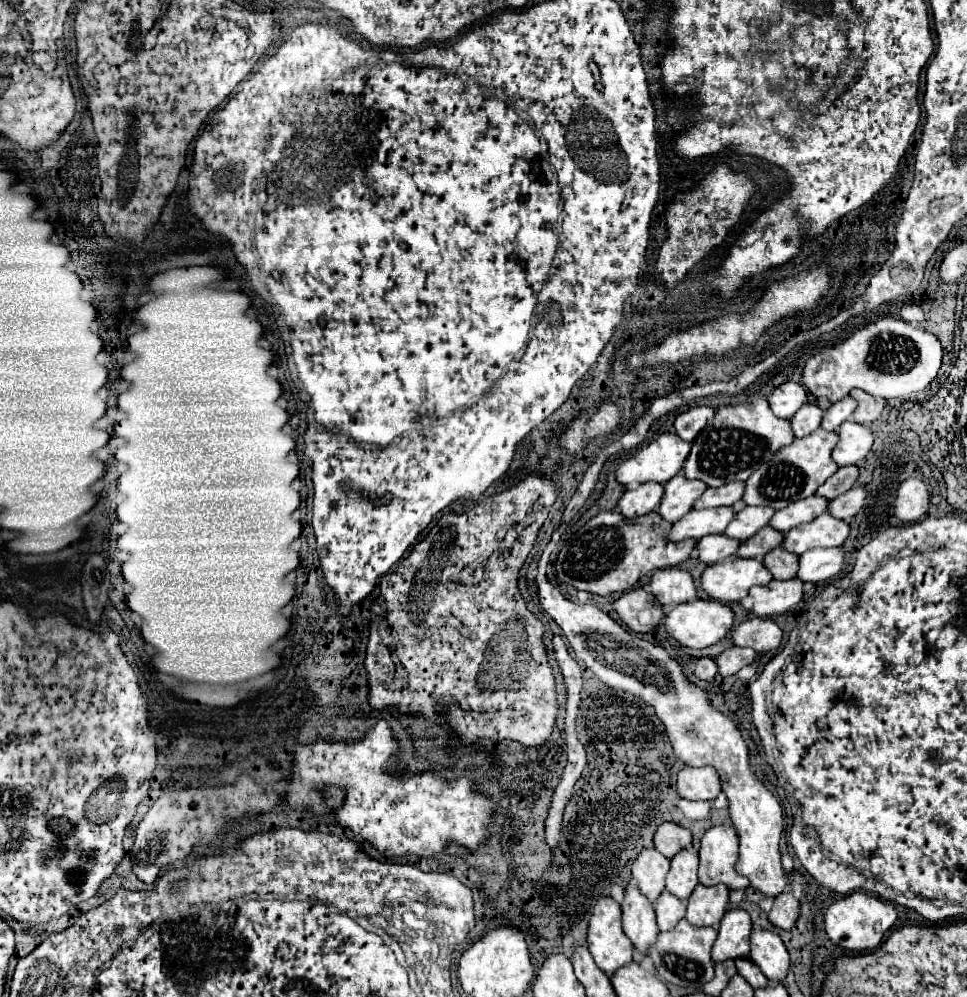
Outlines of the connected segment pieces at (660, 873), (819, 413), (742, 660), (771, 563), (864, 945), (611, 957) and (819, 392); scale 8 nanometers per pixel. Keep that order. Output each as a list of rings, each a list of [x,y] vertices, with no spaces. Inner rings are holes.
[[[643,849],[631,867],[635,885],[651,903],[655,903],[655,899],[663,893],[667,871],[669,871],[669,859],[665,859],[655,849]]]
[[[813,403],[803,405],[791,419],[795,437],[807,437],[815,429],[819,429],[821,417],[823,417],[823,409],[819,409],[817,405],[813,405]]]
[[[731,645],[729,649],[725,649],[715,661],[719,665],[719,675],[723,677],[729,677],[729,675],[735,675],[741,667],[753,663],[753,659],[757,657],[757,653],[749,647],[737,647],[737,645]]]
[[[783,547],[769,551],[763,563],[771,571],[773,579],[793,579],[799,569],[799,557],[795,557],[795,553],[787,553]]]
[[[855,891],[851,895],[835,901],[825,911],[825,931],[835,945],[849,949],[849,951],[865,953],[865,951],[873,951],[881,945],[885,933],[891,929],[895,919],[897,919],[897,913],[891,903],[887,903],[879,897],[873,897],[869,893]]]
[[[601,897],[593,909],[587,931],[587,947],[595,965],[609,977],[615,969],[633,961],[633,945],[621,929],[621,905],[611,897]]]
[[[885,317],[855,331],[839,345],[813,355],[805,363],[803,385],[817,399],[825,397],[831,403],[849,395],[853,387],[883,399],[907,399],[913,393],[923,391],[937,377],[941,357],[943,347],[933,333],[915,329],[897,317]]]

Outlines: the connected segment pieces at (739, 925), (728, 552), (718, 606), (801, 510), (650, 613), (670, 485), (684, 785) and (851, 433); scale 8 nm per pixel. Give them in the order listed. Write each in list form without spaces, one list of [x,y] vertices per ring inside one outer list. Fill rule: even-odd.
[[[731,909],[721,919],[719,935],[713,945],[713,961],[737,959],[749,955],[749,935],[751,935],[751,919],[749,913],[743,909]]]
[[[707,535],[697,541],[697,553],[703,563],[713,565],[717,561],[723,561],[723,559],[735,555],[739,545],[741,545],[741,541],[735,541],[727,535]]]
[[[697,599],[671,609],[665,619],[667,631],[685,647],[705,649],[721,641],[733,627],[735,613],[715,599]]]
[[[811,495],[807,499],[799,499],[791,505],[787,505],[785,509],[779,509],[773,519],[769,521],[771,527],[775,527],[781,533],[787,533],[789,529],[801,525],[801,523],[809,523],[815,517],[819,517],[821,513],[825,513],[829,507],[829,501],[825,497],[819,495]]]
[[[631,589],[623,593],[615,601],[615,611],[619,613],[621,621],[635,633],[655,631],[665,617],[659,601],[655,601],[655,597],[651,597],[651,593],[645,589]]]
[[[683,473],[675,475],[665,483],[665,495],[659,505],[659,515],[671,523],[679,521],[693,509],[693,501],[697,501],[705,489],[707,485],[703,485],[703,481],[691,481],[683,477]]]
[[[683,767],[677,777],[677,791],[689,801],[715,799],[721,793],[719,773],[715,773],[711,767]]]
[[[845,421],[839,429],[839,443],[833,449],[833,461],[843,465],[855,465],[871,451],[873,433],[869,427],[859,425],[855,421]]]

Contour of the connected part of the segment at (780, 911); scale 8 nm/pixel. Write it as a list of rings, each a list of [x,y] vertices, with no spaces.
[[[793,893],[777,895],[769,911],[769,921],[779,929],[791,929],[797,919],[797,909],[799,909],[799,901],[793,897]]]

